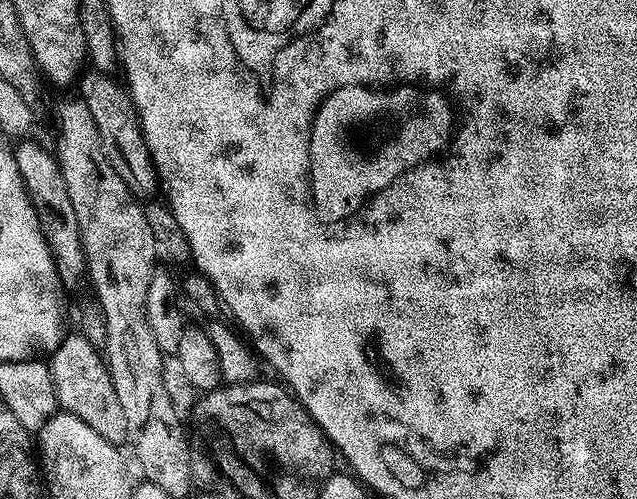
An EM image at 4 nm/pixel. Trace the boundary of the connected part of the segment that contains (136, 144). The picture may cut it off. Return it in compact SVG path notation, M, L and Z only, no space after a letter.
M83 72L76 82L77 96L86 104L88 111L92 111L96 131L100 131L100 143L104 147L104 155L108 155L108 163L112 163L116 175L124 179L126 186L135 195L157 194L160 189L158 172L154 170L152 155L146 146L142 125L138 121L138 113L134 110L130 90L121 80L113 81L114 79L108 73Z

